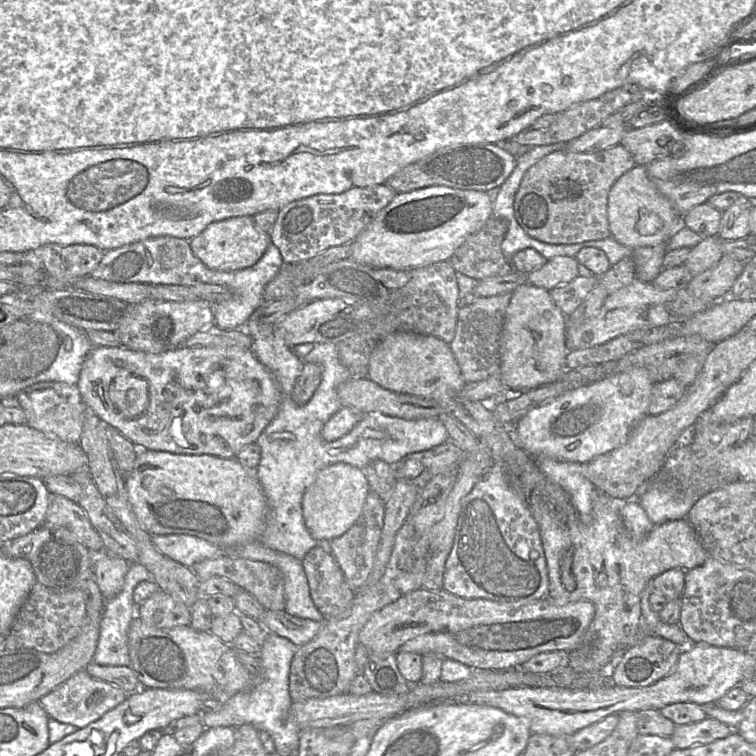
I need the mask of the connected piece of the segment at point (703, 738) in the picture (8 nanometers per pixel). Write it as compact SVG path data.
M706 718L697 723L676 726L670 738L675 749L686 749L723 739L732 731L728 725L713 718Z

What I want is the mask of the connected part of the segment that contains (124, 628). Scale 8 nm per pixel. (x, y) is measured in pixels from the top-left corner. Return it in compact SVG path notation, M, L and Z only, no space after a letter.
M130 563L122 590L106 601L100 622L100 634L92 662L106 666L130 666L128 633L132 620L137 615L138 605L133 600L136 585L145 580L153 580L148 569L136 563Z

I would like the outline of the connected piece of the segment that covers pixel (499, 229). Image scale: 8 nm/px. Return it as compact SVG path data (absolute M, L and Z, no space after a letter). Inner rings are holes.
M491 216L475 233L469 235L448 259L456 272L483 280L491 276L504 276L517 272L501 250L508 229L505 218Z

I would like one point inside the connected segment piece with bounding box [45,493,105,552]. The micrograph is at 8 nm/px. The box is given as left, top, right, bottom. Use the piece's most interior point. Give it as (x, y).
(62, 511)

